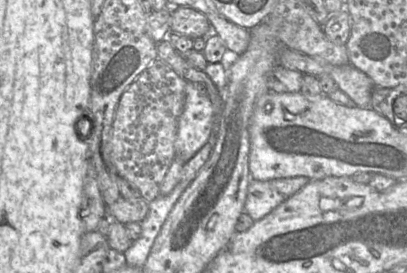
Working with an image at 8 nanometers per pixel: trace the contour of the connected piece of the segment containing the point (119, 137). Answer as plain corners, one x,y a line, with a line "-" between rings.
157,58
122,93
115,111
110,139
110,162
117,175
135,185
148,203
160,194
161,184
175,158
174,143
178,120
184,109
186,83
167,63

